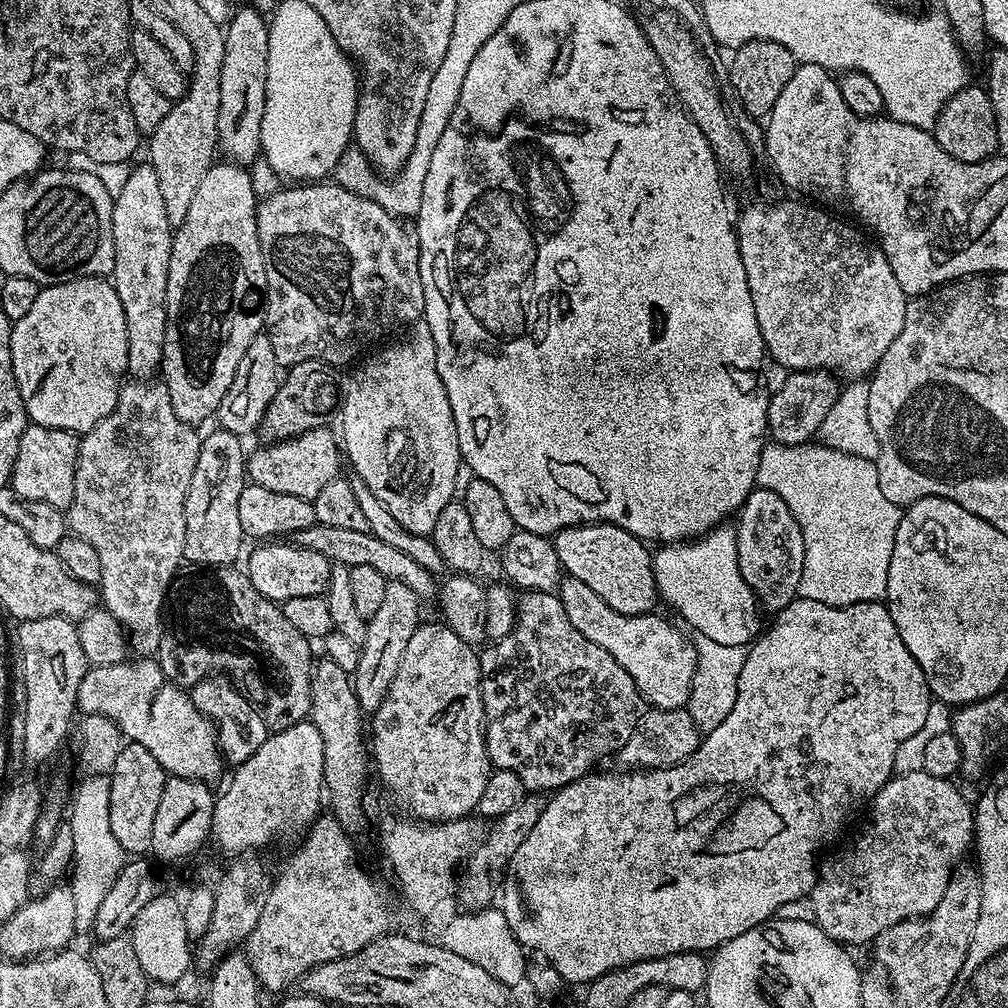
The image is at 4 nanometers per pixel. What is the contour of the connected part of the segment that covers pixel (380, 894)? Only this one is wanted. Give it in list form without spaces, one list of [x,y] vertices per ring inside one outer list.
[[[321,815],[307,829],[304,838],[304,845],[289,858],[288,865],[273,879],[258,924],[242,948],[261,989],[268,991],[269,988],[275,994],[291,989],[314,966],[354,954],[370,946],[370,942],[379,936],[387,936],[390,932],[388,900],[383,890],[376,885],[375,878],[360,865],[356,848],[352,845],[353,837],[345,832],[335,816]]]

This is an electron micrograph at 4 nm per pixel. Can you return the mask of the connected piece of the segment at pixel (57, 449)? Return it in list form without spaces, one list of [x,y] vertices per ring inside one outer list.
[[[29,423],[22,434],[22,442],[18,442],[18,456],[14,458],[10,486],[22,498],[67,510],[74,498],[74,470],[79,449],[73,433]]]

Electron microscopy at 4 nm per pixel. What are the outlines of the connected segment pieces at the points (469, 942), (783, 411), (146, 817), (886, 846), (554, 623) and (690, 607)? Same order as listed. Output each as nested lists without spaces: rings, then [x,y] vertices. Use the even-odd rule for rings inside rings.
[[[489,906],[481,912],[464,910],[459,914],[461,916],[454,917],[444,928],[444,947],[454,950],[454,954],[459,954],[461,958],[474,962],[474,966],[482,966],[482,970],[498,978],[498,982],[509,986],[523,985],[526,980],[526,949],[518,942],[514,930],[510,930],[510,922],[506,922],[503,911],[499,907]]]
[[[816,368],[813,372],[789,371],[780,389],[771,393],[768,402],[768,430],[777,444],[806,444],[819,433],[822,422],[842,389],[833,373]]]
[[[125,743],[114,759],[110,771],[110,825],[114,837],[127,854],[144,854],[152,847],[154,838],[154,814],[158,814],[158,801],[166,773],[164,767],[141,744]],[[136,852],[136,853],[133,853]]]
[[[911,772],[910,774],[896,774],[891,780],[887,780],[885,784],[878,790],[878,794],[872,797],[867,805],[866,813],[868,817],[864,820],[864,825],[860,828],[860,844],[864,848],[844,848],[836,856],[832,868],[821,867],[819,869],[816,885],[812,888],[810,897],[814,906],[814,914],[816,915],[814,923],[818,925],[824,933],[830,938],[834,938],[840,944],[845,946],[853,946],[852,944],[868,944],[871,945],[878,934],[882,934],[890,926],[901,924],[904,920],[914,920],[921,916],[929,916],[934,910],[934,906],[938,906],[938,902],[942,902],[942,898],[948,889],[948,883],[953,872],[956,871],[960,860],[964,855],[969,855],[970,849],[974,844],[974,808],[968,800],[955,788],[952,780],[943,780],[942,778],[934,778],[929,772]]]
[[[525,591],[524,597],[518,600],[518,615],[516,623],[510,634],[506,638],[495,641],[492,648],[485,647],[479,653],[480,657],[480,693],[484,703],[484,741],[488,751],[488,759],[492,761],[493,769],[501,768],[510,770],[522,778],[522,786],[532,794],[548,794],[557,788],[565,788],[570,782],[578,778],[587,776],[589,772],[597,767],[596,764],[603,756],[619,753],[620,747],[634,734],[638,726],[640,717],[646,711],[646,701],[641,696],[638,686],[634,684],[634,678],[614,662],[614,654],[606,654],[602,646],[590,642],[590,638],[585,638],[579,630],[574,630],[570,618],[566,618],[566,610],[562,606],[559,595],[556,592],[530,592]]]
[[[717,526],[702,536],[666,544],[657,549],[652,558],[657,597],[663,603],[665,600],[693,628],[696,636],[705,636],[710,638],[710,642],[718,642],[722,646],[751,645],[762,631],[762,623],[760,624],[762,609],[756,603],[756,595],[752,593],[750,586],[746,586],[746,578],[742,578],[742,570],[738,570],[735,527]]]

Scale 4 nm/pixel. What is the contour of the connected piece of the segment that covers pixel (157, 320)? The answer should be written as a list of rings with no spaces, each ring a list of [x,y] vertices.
[[[151,163],[135,165],[126,186],[122,186],[122,194],[112,201],[112,221],[114,222],[114,270],[110,282],[116,288],[118,300],[122,302],[122,310],[126,314],[126,336],[128,338],[128,372],[137,381],[148,382],[152,376],[161,371],[164,362],[164,343],[166,342],[166,318],[168,303],[166,302],[166,278],[170,270],[170,250],[174,226],[166,218],[166,202],[162,202],[162,186],[158,186],[158,174]]]

